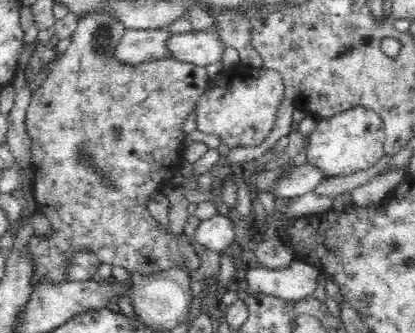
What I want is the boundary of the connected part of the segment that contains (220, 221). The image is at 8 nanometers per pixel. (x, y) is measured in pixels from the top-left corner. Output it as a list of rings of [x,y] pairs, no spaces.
[[[220,215],[199,221],[197,242],[219,254],[225,253],[238,239],[236,219],[232,215]]]

